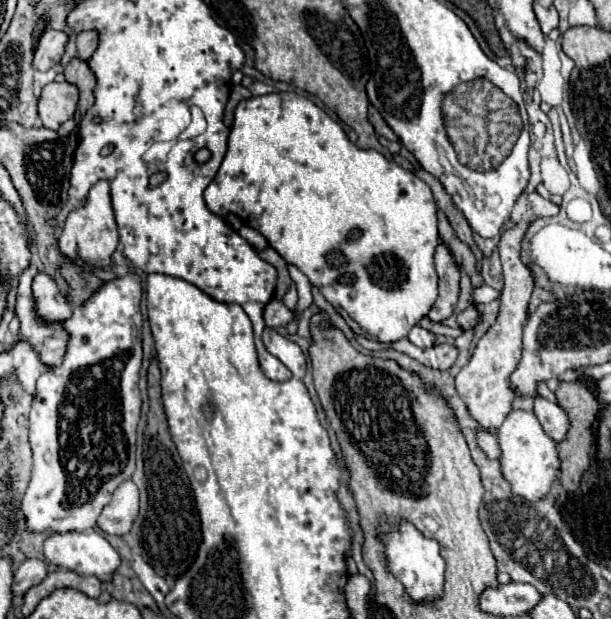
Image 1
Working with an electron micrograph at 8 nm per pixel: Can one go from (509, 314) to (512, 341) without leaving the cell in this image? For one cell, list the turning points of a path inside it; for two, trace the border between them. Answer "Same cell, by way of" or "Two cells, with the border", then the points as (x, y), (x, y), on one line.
Same cell, by way of (508, 328)

